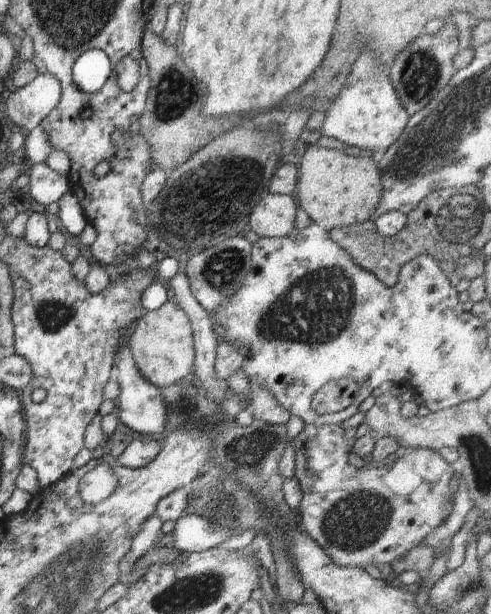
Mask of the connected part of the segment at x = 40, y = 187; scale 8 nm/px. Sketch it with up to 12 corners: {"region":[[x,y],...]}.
{"region":[[30,165],[25,193],[41,209],[69,191],[67,176]]}

